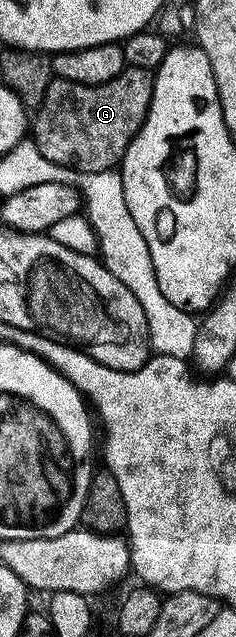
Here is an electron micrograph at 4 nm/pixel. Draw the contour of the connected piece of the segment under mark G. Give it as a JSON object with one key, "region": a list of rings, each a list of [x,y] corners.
{"region":[[[127,67],[112,83],[96,88],[54,80],[32,125],[32,141],[44,159],[78,173],[117,170],[150,114],[154,79],[149,69]]]}

